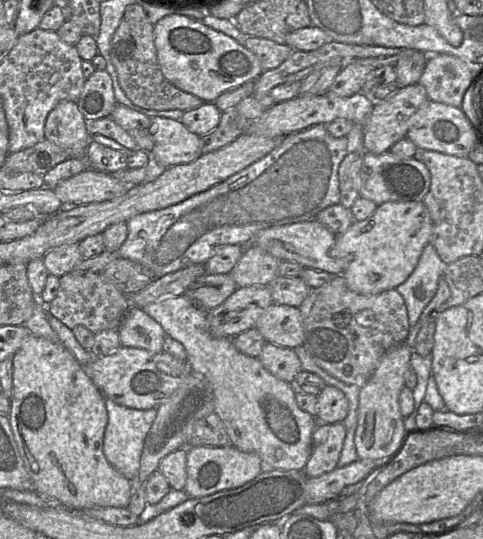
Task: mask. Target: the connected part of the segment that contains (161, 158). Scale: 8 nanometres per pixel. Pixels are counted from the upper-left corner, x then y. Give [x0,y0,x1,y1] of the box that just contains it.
[150,117,202,167]

